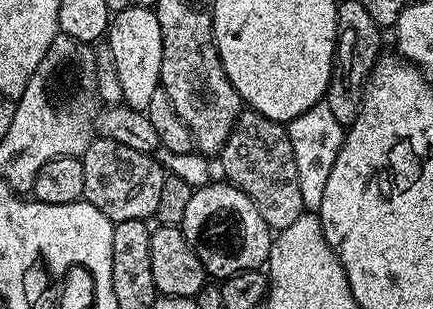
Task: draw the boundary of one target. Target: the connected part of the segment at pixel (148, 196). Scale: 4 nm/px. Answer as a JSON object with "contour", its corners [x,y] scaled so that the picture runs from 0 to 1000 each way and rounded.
{"contour":[[[222,447],[185,511],[194,537],[192,638],[222,680],[231,680],[266,725],[298,712],[363,702],[370,667],[370,612],[379,605],[386,553],[349,495],[305,485],[277,460]]]}

